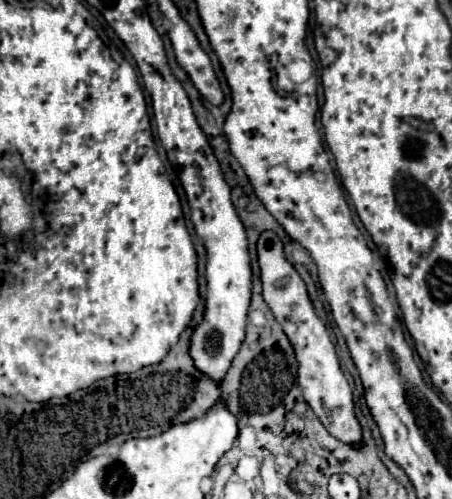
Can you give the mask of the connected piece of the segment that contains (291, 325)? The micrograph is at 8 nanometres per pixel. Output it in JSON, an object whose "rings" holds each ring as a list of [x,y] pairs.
{"rings":[[[275,232],[261,234],[257,242],[257,254],[259,254],[261,280],[263,280],[263,298],[295,348],[295,356],[299,362],[297,380],[299,380],[299,386],[303,390],[307,404],[311,406],[311,410],[317,414],[317,418],[321,420],[321,424],[327,428],[331,436],[335,436],[337,440],[353,448],[361,448],[363,432],[361,432],[359,420],[355,418],[351,386],[347,384],[347,378],[341,372],[335,346],[331,344],[325,324],[319,320],[319,316],[313,310],[305,282],[295,272],[295,268],[285,260],[283,244]]]}

